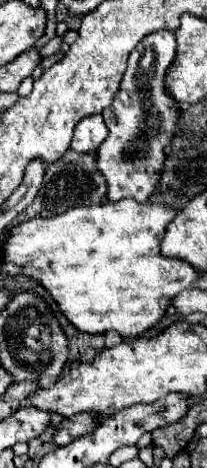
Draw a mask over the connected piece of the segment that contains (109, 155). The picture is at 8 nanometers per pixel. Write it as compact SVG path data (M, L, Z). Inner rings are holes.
M154 31L144 37L130 53L128 69L122 77L120 93L114 97L110 109L106 109L104 121L110 129L108 139L98 149L98 169L106 177L108 199L136 199L146 203L158 185L160 169L164 165L164 149L172 143L176 121L180 117L178 105L164 89L164 77L176 57L176 37L172 31ZM126 93L130 103L124 103L120 95Z

